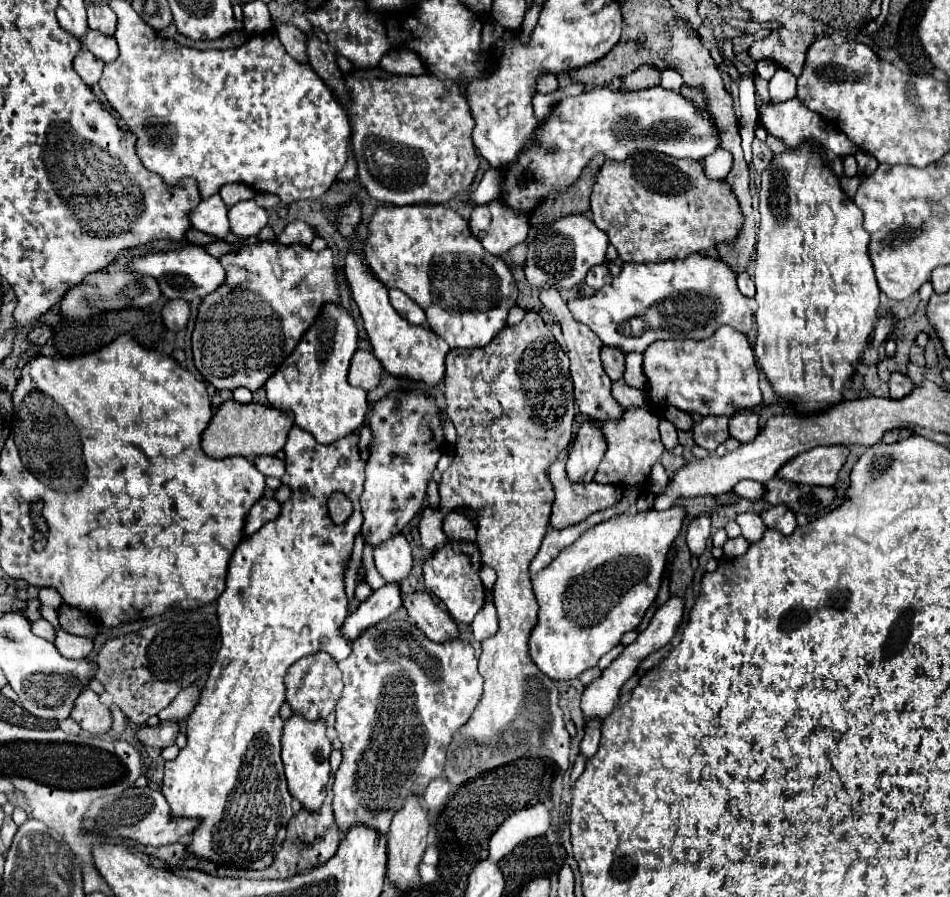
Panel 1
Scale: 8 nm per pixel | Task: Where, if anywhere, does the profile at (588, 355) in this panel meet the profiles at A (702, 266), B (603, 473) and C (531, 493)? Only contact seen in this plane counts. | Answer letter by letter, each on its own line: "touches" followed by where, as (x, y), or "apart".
A: touches (583, 324)
B: touches (613, 420)
C: touches (572, 386)

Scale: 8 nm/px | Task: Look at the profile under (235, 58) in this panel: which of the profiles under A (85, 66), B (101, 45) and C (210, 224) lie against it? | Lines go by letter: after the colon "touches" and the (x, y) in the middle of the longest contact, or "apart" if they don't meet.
A: touches (101, 74)
B: touches (118, 50)
C: touches (210, 195)

